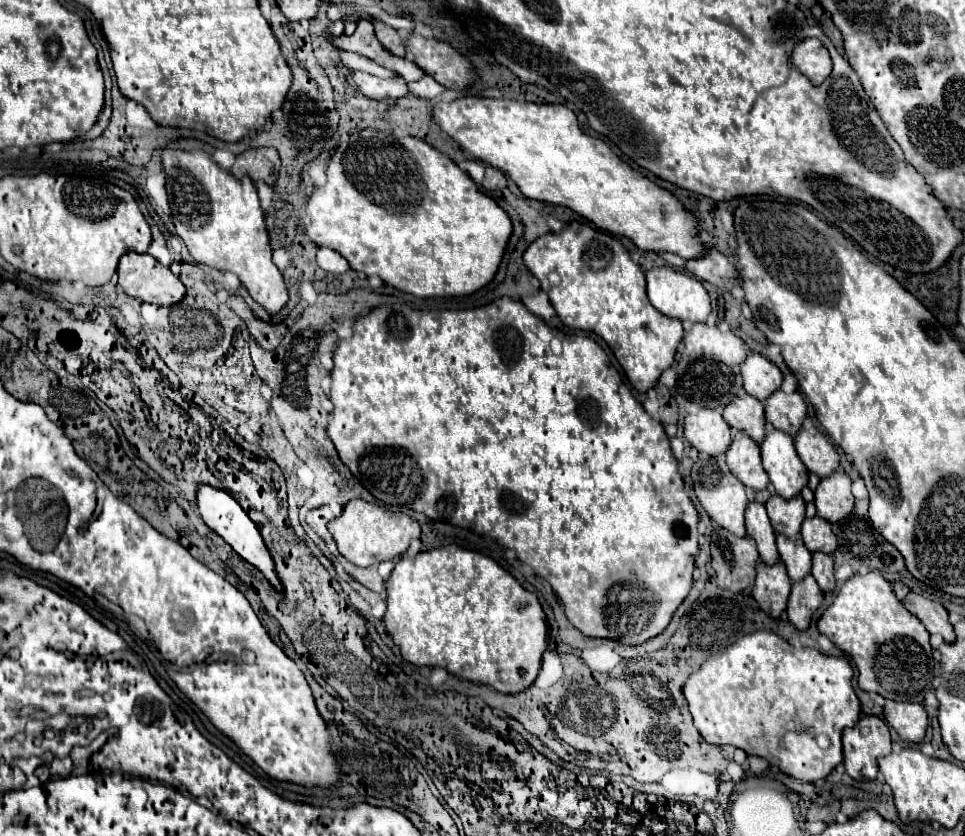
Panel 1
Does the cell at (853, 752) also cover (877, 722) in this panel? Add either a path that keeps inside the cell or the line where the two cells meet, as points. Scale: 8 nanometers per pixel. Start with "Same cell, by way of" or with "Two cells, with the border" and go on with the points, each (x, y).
Same cell, by way of (862, 753)

